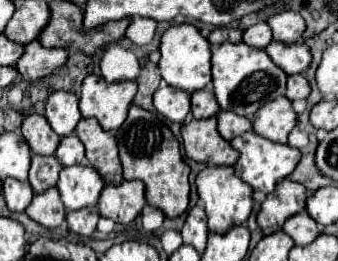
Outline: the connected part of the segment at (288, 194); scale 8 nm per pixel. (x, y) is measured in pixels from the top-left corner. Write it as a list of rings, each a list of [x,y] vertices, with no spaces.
[[[280,181],[274,189],[274,193],[270,193],[266,197],[266,201],[262,203],[260,211],[258,211],[258,225],[264,231],[264,235],[276,233],[282,229],[284,221],[300,211],[304,211],[306,207],[306,189],[300,183],[294,181]]]

